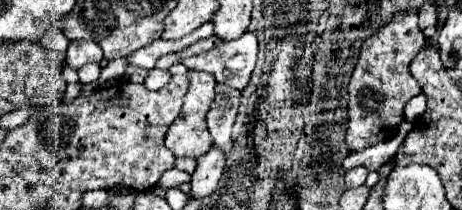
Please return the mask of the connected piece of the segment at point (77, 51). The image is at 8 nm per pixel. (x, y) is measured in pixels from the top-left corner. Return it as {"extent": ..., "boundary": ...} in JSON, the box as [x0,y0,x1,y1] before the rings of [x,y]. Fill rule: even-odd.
{"extent":[66,40,102,70],"boundary":[[[72,40],[66,52],[66,64],[74,70],[88,62],[100,62],[102,60],[102,48],[94,42],[84,42],[84,40]]]}

